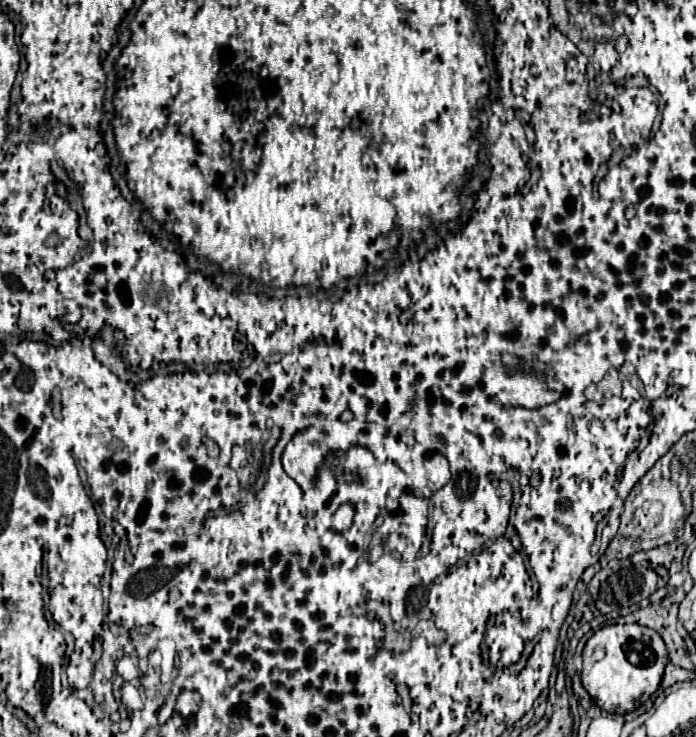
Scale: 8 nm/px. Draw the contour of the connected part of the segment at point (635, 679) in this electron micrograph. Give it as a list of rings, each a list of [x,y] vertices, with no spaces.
[[[609,625],[599,629],[585,645],[583,649],[583,671],[581,671],[581,681],[583,687],[587,689],[587,693],[593,697],[593,701],[609,713],[631,713],[633,709],[637,709],[639,705],[643,705],[661,685],[663,679],[663,669],[669,661],[669,653],[667,647],[661,639],[661,635],[649,627],[643,625]]]

